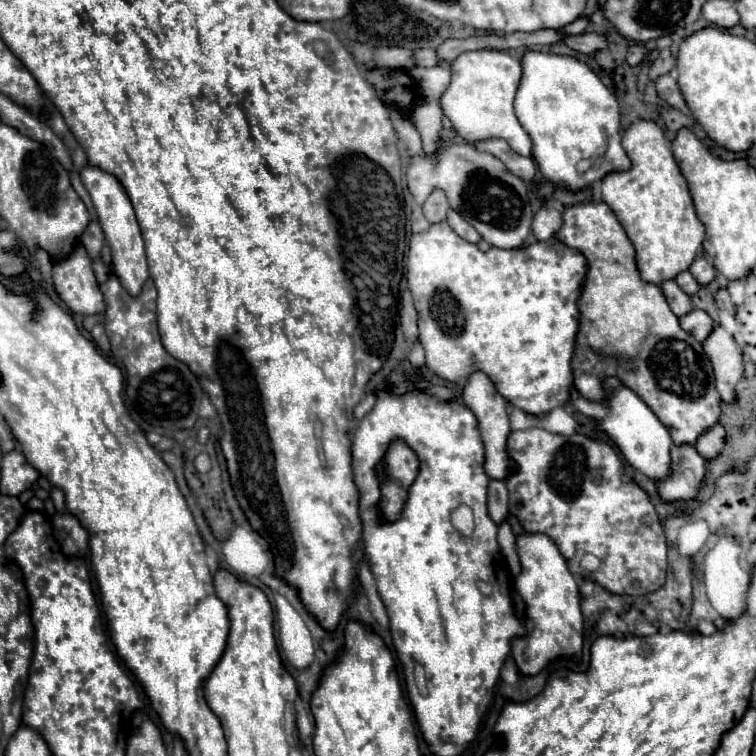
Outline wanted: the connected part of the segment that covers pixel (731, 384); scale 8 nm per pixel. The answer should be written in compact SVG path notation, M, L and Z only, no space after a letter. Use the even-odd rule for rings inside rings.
M716 326L714 332L708 336L708 340L704 342L704 352L712 362L716 390L722 402L732 404L732 400L736 400L736 386L744 378L744 362L740 346L722 326Z

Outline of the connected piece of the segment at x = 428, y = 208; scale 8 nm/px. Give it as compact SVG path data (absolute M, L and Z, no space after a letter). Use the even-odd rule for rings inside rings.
M436 188L436 192L432 192L428 196L428 200L424 202L424 216L428 222L442 222L446 220L446 212L448 212L450 204L448 204L448 198L444 196L444 192L440 192Z

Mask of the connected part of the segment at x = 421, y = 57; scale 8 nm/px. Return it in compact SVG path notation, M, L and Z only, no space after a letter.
M416 50L416 64L418 66L426 66L426 68L432 68L432 66L438 66L440 64L440 58L436 54L436 50Z

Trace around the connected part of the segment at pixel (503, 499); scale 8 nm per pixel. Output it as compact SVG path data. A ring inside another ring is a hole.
M492 480L488 486L488 514L496 524L508 516L508 488L502 480Z

